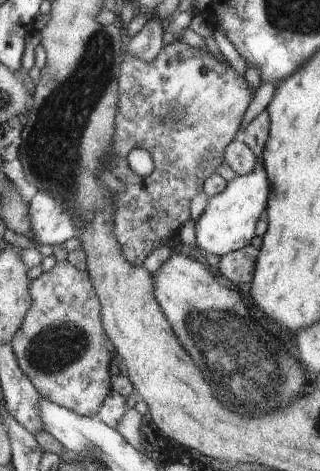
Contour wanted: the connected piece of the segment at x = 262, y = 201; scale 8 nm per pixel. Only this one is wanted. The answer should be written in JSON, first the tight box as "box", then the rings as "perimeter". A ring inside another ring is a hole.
{"box":[196,160,269,256],"perimeter":[[[258,160],[252,172],[236,175],[227,182],[224,192],[210,197],[202,216],[196,222],[196,249],[202,249],[204,253],[224,256],[228,252],[250,245],[250,240],[256,236],[256,224],[268,206],[269,194],[268,174],[262,160]]]}

